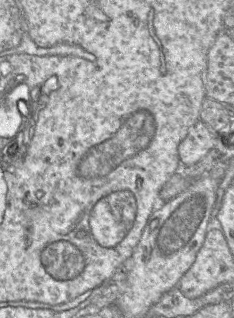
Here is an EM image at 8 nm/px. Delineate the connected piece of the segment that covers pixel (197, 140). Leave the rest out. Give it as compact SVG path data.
M198 120L178 146L182 166L191 166L201 161L214 147L217 133Z

